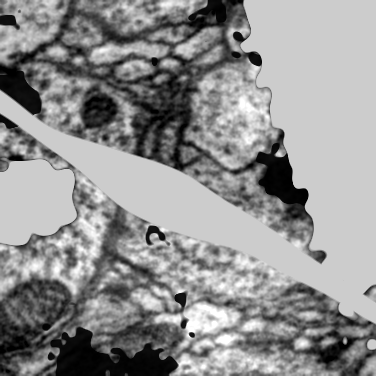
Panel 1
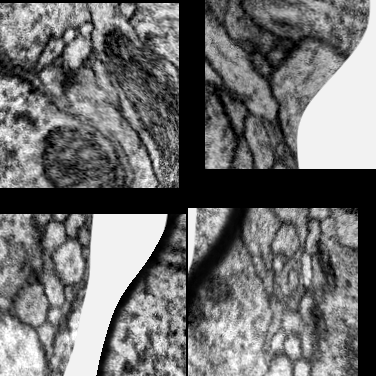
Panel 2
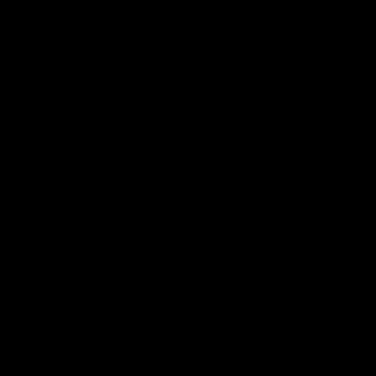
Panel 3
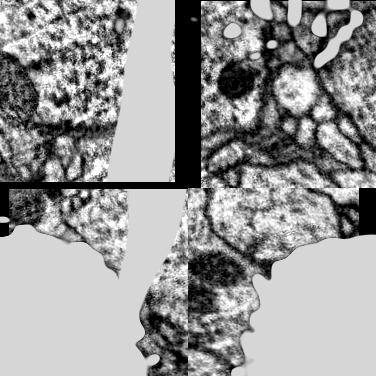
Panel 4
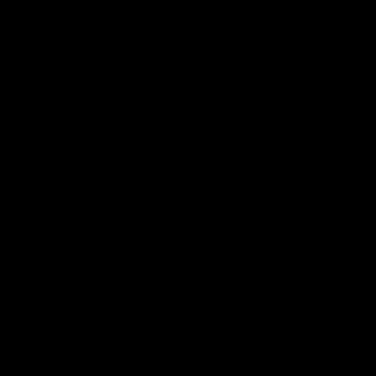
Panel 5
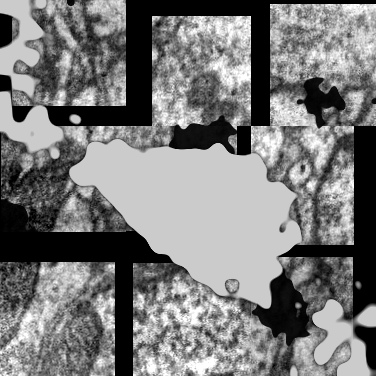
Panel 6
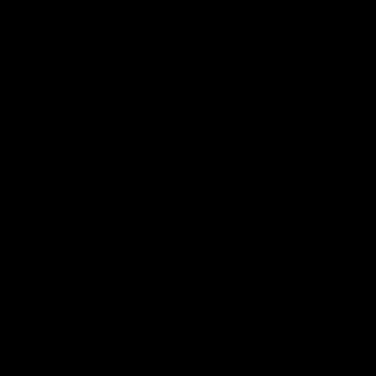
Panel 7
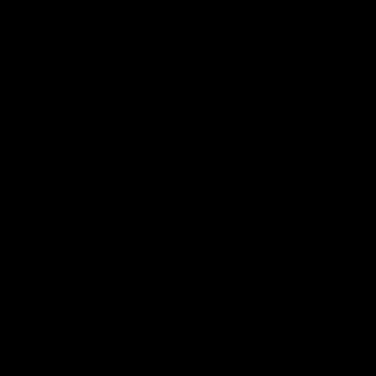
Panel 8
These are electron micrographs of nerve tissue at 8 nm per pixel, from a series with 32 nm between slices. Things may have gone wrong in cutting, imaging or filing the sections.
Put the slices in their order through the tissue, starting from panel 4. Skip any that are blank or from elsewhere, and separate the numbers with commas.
4, 2, 1, 6

